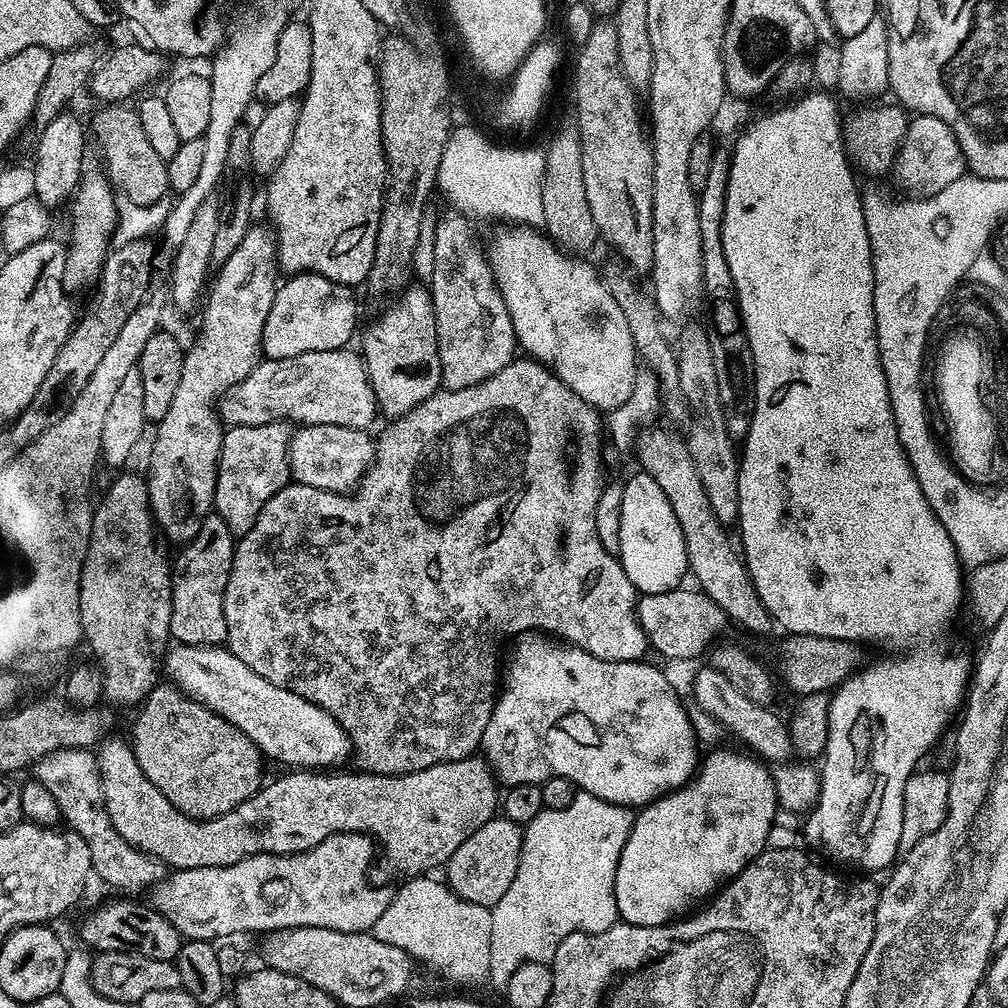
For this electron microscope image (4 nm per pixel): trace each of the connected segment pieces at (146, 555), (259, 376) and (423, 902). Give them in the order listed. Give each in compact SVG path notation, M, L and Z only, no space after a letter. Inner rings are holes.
M124 470L119 473L120 476L108 488L108 493L101 498L100 504L95 505L92 513L92 541L88 544L88 557L84 560L84 574L81 580L80 590L80 608L82 609L82 628L84 630L84 640L86 644L92 647L92 652L96 655L95 663L104 674L104 700L112 703L116 708L132 708L144 703L152 692L152 689L162 680L162 665L166 653L170 648L172 640L172 605L174 595L172 585L174 583L174 568L168 565L168 556L160 549L160 544L156 541L158 537L158 525L152 512L152 502L148 493L148 482L143 475L136 472Z
M346 347L314 350L294 358L261 359L252 373L219 401L221 421L228 426L291 422L296 426L329 424L367 429L368 423L378 416L376 394L363 355L352 351L351 347Z
M427 875L418 876L407 881L408 892L397 891L392 897L386 914L378 921L374 934L382 942L390 946L398 946L398 950L414 950L422 952L422 958L432 958L452 968L452 974L447 981L449 985L457 984L484 984L490 970L490 922L492 909L483 908L474 902L466 902L460 895L452 891L447 883L428 880Z

